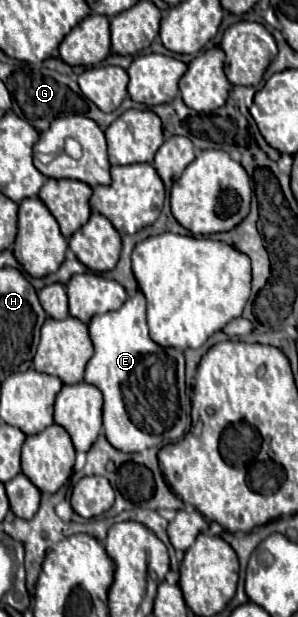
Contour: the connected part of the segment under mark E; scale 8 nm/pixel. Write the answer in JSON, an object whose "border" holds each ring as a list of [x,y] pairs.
{"border":[[[139,291],[129,297],[121,309],[95,315],[89,321],[89,335],[95,345],[95,355],[85,369],[85,381],[95,385],[103,393],[103,431],[107,441],[121,451],[137,453],[155,445],[179,441],[187,431],[187,419],[191,421],[191,401],[185,395],[185,359],[179,349],[159,347],[147,331],[145,321],[145,295]]]}

